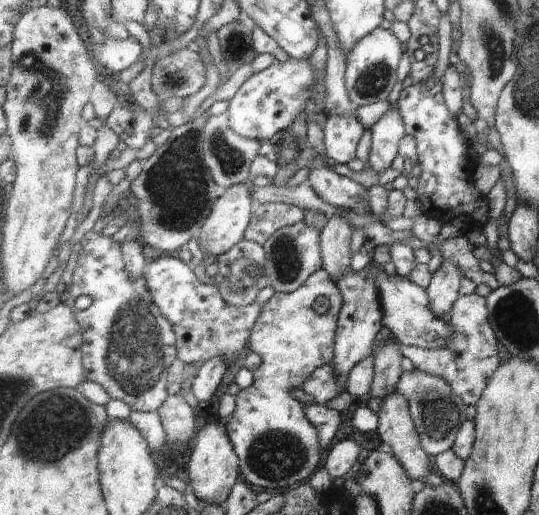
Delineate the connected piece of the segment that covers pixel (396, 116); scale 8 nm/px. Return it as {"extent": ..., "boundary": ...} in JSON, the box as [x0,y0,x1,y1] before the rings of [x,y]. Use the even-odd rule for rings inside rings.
{"extent":[369,103,408,173],"boundary":[[[399,103],[391,105],[390,110],[371,128],[372,148],[369,166],[377,173],[393,168],[395,158],[399,156],[401,140],[408,134],[406,120]]]}

